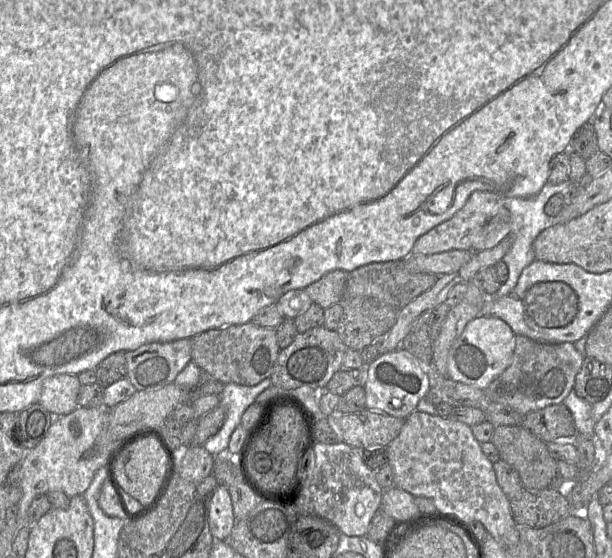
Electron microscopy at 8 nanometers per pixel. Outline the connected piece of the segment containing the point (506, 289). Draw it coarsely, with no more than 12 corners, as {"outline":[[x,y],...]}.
{"outline":[[559,184],[532,197],[504,198],[512,245],[502,258],[508,279],[494,296],[510,293],[535,260],[533,242],[554,226],[544,206]]}

